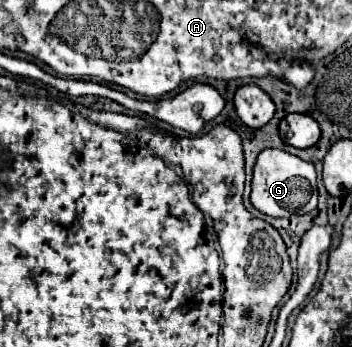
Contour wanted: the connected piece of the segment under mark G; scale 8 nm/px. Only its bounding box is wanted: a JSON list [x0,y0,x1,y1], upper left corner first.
[250,150,318,216]

